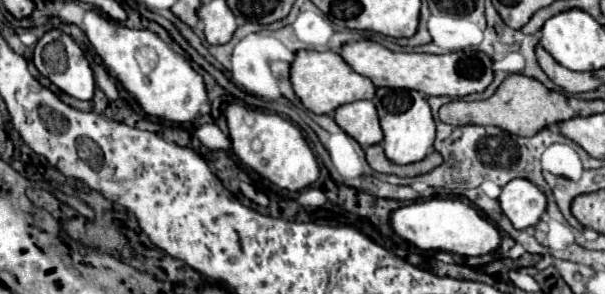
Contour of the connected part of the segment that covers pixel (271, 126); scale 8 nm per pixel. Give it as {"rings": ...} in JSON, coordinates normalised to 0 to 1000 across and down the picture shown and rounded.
{"rings":[[[382,350],[375,364],[372,391],[375,391],[382,500],[385,500],[388,527],[408,568],[415,568],[428,595],[441,602],[448,622],[455,622],[468,643],[478,643],[478,650],[498,650],[524,616],[524,602],[527,602],[524,534],[511,507],[498,446],[481,412],[474,412],[461,391],[445,391],[445,384],[425,378],[402,350]]]}

